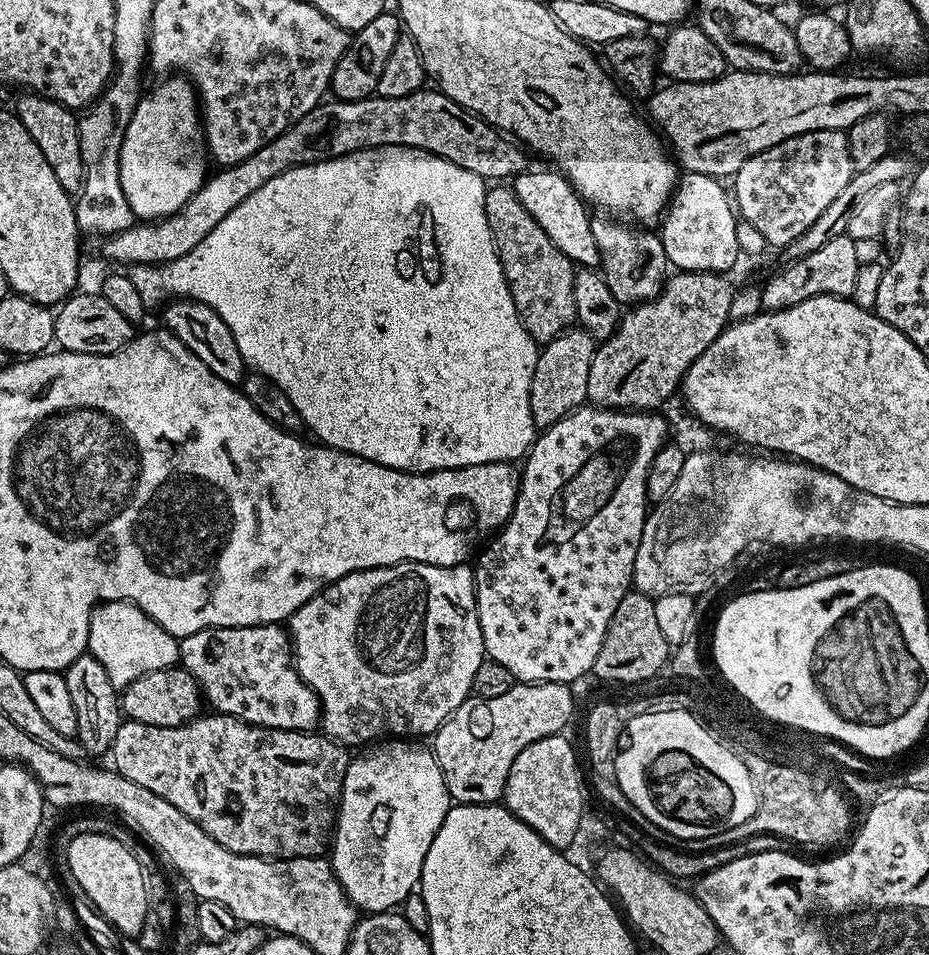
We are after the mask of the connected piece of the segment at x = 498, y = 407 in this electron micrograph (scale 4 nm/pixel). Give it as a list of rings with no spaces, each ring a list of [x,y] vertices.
[[[402,146],[367,148],[361,152],[336,156],[333,160],[319,160],[316,164],[303,164],[270,178],[270,182],[266,182],[266,186],[261,186],[259,190],[254,190],[254,194],[250,194],[250,198],[246,198],[246,202],[242,202],[242,206],[234,206],[234,210],[230,210],[230,214],[226,214],[226,218],[222,218],[222,222],[218,222],[218,226],[214,226],[214,230],[210,230],[210,234],[206,234],[206,238],[202,238],[202,242],[198,242],[198,246],[194,246],[194,250],[190,250],[190,254],[182,254],[182,258],[174,258],[168,264],[137,264],[127,275],[130,282],[136,284],[138,295],[142,298],[144,305],[158,304],[160,306],[173,298],[179,298],[197,300],[199,303],[210,306],[211,310],[214,310],[214,313],[222,318],[222,322],[226,322],[226,326],[230,326],[230,334],[234,334],[234,342],[238,342],[238,351],[241,352],[245,365],[251,371],[262,373],[266,378],[270,378],[270,382],[278,385],[286,394],[286,398],[290,398],[290,402],[294,402],[298,414],[304,419],[305,429],[309,433],[312,431],[316,435],[313,437],[329,448],[337,448],[343,452],[373,460],[374,463],[387,468],[397,468],[400,472],[417,474],[440,472],[443,468],[478,466],[486,462],[516,462],[527,453],[532,446],[532,441],[538,435],[538,429],[533,424],[530,414],[530,382],[534,378],[538,344],[532,339],[524,323],[520,321],[520,315],[514,306],[514,298],[508,289],[500,259],[492,244],[490,226],[486,222],[484,213],[485,191],[486,182],[481,176],[470,174],[470,170],[462,170],[462,166],[441,156],[435,156],[417,148],[403,148]]]

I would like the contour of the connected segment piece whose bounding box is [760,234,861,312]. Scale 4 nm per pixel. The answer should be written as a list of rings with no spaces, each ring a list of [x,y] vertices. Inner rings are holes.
[[[847,234],[836,237],[819,247],[812,254],[783,265],[781,272],[776,272],[760,288],[761,309],[777,312],[783,308],[794,306],[798,302],[806,302],[806,298],[815,296],[851,297],[860,263],[855,258],[855,241]]]

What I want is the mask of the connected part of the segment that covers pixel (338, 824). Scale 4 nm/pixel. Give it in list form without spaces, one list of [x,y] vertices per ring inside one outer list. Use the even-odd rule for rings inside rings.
[[[385,738],[348,761],[330,841],[330,863],[342,890],[361,913],[399,909],[407,896],[417,891],[426,850],[448,813],[450,797],[435,751],[427,752],[420,744],[408,738]]]

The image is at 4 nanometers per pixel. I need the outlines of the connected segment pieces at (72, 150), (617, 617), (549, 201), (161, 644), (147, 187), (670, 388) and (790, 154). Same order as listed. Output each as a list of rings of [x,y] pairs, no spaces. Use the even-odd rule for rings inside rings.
[[[31,90],[20,94],[14,105],[14,111],[22,126],[26,126],[26,134],[38,142],[38,150],[42,150],[42,158],[50,162],[50,170],[54,170],[54,178],[69,194],[79,193],[84,181],[82,166],[82,148],[78,146],[78,116],[73,109],[65,104],[59,104],[48,96],[37,94]]]
[[[629,590],[618,602],[618,610],[614,610],[614,618],[610,618],[610,626],[602,638],[602,650],[598,650],[594,676],[616,684],[640,684],[658,675],[660,667],[669,663],[670,646],[654,619],[655,605],[653,597],[635,590]]]
[[[522,171],[510,181],[514,194],[518,194],[518,202],[526,206],[530,218],[534,218],[534,222],[546,230],[546,238],[550,238],[550,242],[554,242],[554,246],[558,246],[558,250],[562,250],[562,254],[566,254],[566,258],[570,258],[573,264],[596,268],[600,263],[600,251],[594,242],[592,221],[585,201],[580,199],[579,194],[572,189],[571,182],[560,172],[532,171]]]
[[[112,600],[97,604],[90,618],[87,651],[102,662],[106,674],[111,675],[110,682],[121,689],[137,676],[150,674],[154,668],[173,667],[180,653],[180,640],[170,636],[136,604],[129,600]]]
[[[172,74],[161,80],[164,81],[154,85],[149,92],[147,89],[136,103],[130,126],[126,126],[126,134],[122,138],[122,154],[118,158],[118,178],[122,194],[126,194],[126,202],[140,222],[161,220],[163,216],[174,214],[204,185],[210,172],[202,112],[198,107],[198,93],[192,81],[180,74]]]
[[[681,272],[669,275],[664,281],[664,288],[652,300],[647,300],[644,304],[638,304],[629,307],[627,311],[621,315],[620,325],[616,327],[616,332],[611,338],[603,341],[597,347],[594,358],[590,362],[590,379],[586,381],[586,390],[588,391],[588,400],[597,408],[614,408],[617,410],[635,410],[638,412],[652,412],[660,410],[660,407],[671,398],[677,395],[678,389],[683,385],[684,375],[690,370],[690,366],[694,366],[694,362],[706,350],[706,346],[710,346],[710,342],[714,342],[714,338],[718,338],[718,334],[722,334],[724,329],[730,323],[730,302],[734,302],[737,289],[732,288],[732,284],[728,281],[729,277],[722,272]]]
[[[841,129],[808,131],[747,159],[733,177],[732,194],[741,219],[750,222],[762,234],[769,247],[783,248],[795,241],[816,221],[846,188],[855,172],[853,160],[850,158],[848,138]]]

